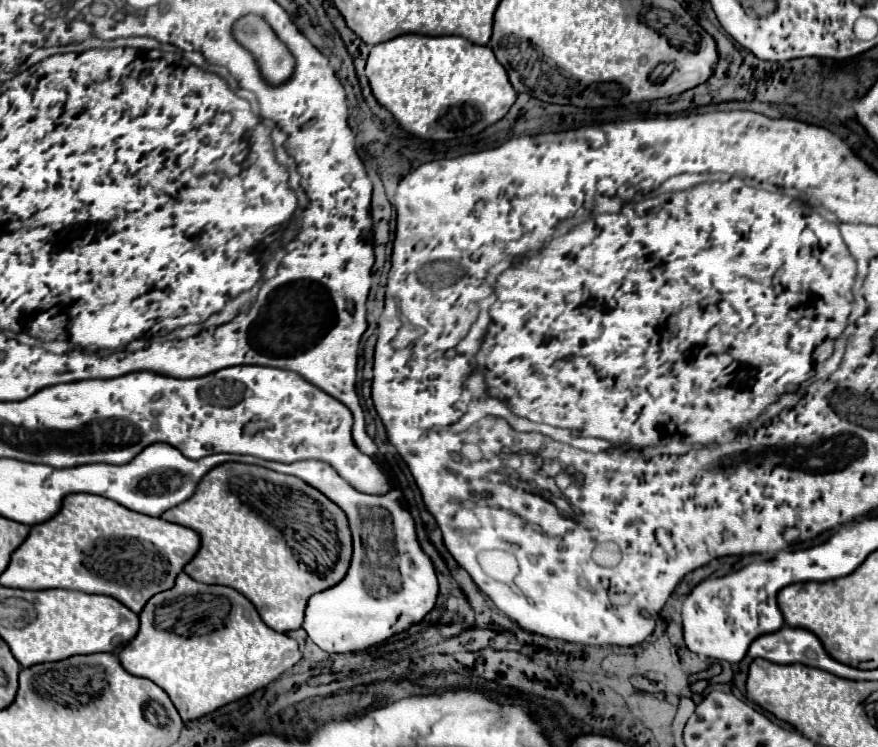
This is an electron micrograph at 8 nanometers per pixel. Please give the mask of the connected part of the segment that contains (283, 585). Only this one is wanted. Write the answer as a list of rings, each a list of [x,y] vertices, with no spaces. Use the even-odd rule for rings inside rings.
[[[229,463],[211,469],[201,479],[191,499],[183,501],[181,505],[161,515],[165,521],[175,521],[177,525],[185,525],[197,531],[201,537],[201,549],[185,565],[183,571],[195,581],[201,581],[207,585],[227,585],[227,587],[237,589],[257,607],[261,619],[275,631],[287,633],[287,631],[299,629],[303,625],[303,611],[305,611],[307,599],[313,593],[319,593],[337,585],[349,569],[353,549],[351,549],[351,533],[349,533],[347,517],[333,501],[329,501],[321,491],[313,489],[305,481],[291,475],[273,475],[275,483],[285,483],[289,489],[303,491],[305,495],[321,503],[333,515],[333,521],[339,533],[339,559],[333,563],[329,573],[323,573],[323,575],[309,573],[293,557],[291,549],[285,543],[285,537],[275,527],[259,519],[237,495],[231,493],[229,477],[233,475],[239,475],[239,473]]]

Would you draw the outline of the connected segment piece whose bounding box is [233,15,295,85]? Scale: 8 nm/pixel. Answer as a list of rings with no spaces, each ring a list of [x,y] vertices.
[[[245,15],[245,17],[237,19],[237,23],[233,25],[233,37],[235,37],[237,43],[241,43],[247,51],[253,53],[253,57],[255,57],[255,61],[259,65],[261,77],[269,85],[281,85],[293,75],[295,59],[291,57],[291,51],[285,47],[283,41],[277,39],[275,31],[269,27],[269,23],[261,15]]]

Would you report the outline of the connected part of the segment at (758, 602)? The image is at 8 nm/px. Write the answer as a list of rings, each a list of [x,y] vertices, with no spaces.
[[[755,561],[733,575],[699,583],[683,601],[685,645],[697,655],[739,663],[753,639],[781,627],[783,615],[777,607],[777,591],[791,583],[793,579],[779,579],[777,567],[769,567],[769,561]]]

